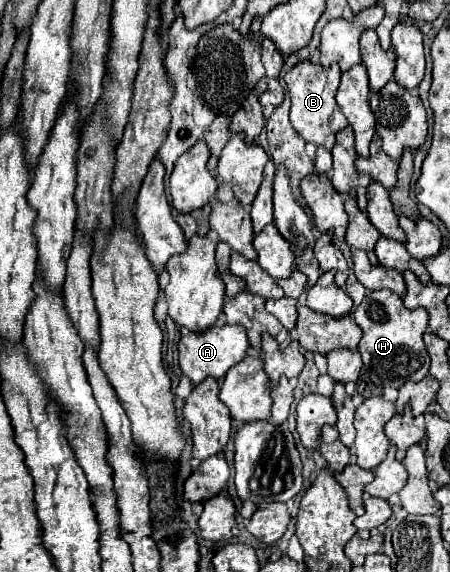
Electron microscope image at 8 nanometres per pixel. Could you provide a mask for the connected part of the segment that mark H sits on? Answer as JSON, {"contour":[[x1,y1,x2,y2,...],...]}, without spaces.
{"contour":[[375,290,375,292,367,292,365,300,353,312,353,320,363,330,363,338,361,338,357,350,363,358,363,370,375,386,401,388,405,382,419,382,427,376,427,372,429,372,429,354,425,350,425,344,423,344,423,332,425,332,427,322,429,322,427,310,423,310,423,308,407,310,403,306,401,298,395,292]]}

